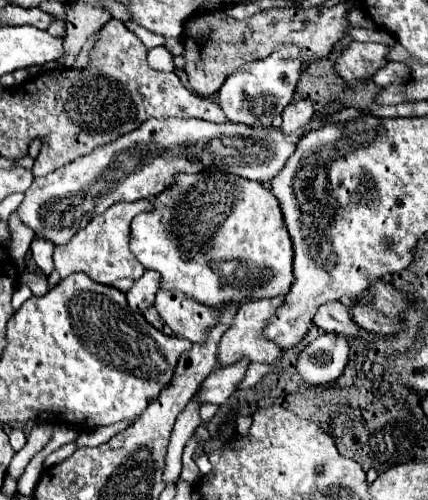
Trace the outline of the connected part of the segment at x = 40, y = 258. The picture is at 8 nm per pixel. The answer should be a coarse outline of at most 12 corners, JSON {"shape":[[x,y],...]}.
{"shape":[[34,239],[32,249],[36,265],[50,275],[54,243]]}

